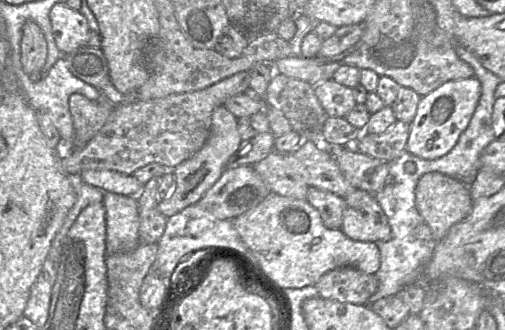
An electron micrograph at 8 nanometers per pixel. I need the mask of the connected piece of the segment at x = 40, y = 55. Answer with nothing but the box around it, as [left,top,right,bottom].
[20,21,47,74]

